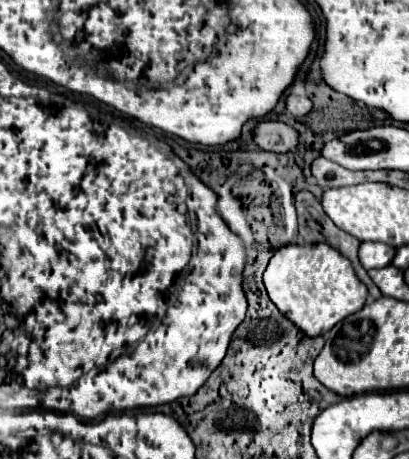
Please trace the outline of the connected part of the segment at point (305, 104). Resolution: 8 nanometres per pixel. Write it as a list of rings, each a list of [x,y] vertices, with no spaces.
[[[290,95],[286,99],[286,107],[292,111],[292,115],[296,117],[304,117],[312,111],[312,101],[308,97],[298,97],[298,95]]]

